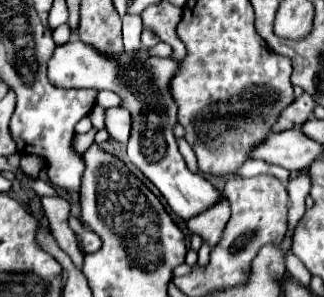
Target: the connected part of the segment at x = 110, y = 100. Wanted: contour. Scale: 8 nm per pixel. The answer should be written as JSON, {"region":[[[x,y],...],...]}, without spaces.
{"region":[[[100,91],[100,93],[96,95],[96,105],[104,107],[104,109],[108,109],[108,107],[118,107],[118,105],[120,105],[120,99],[118,99],[118,95],[112,91]]]}

